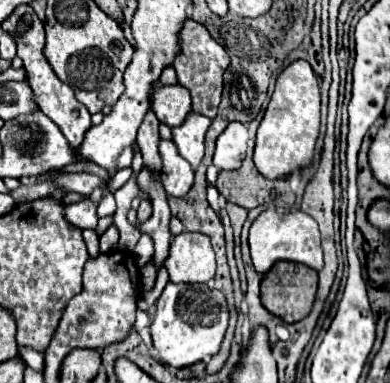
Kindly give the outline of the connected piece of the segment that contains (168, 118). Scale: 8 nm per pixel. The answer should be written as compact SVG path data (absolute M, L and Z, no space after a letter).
M182 84L158 86L158 90L154 90L152 100L154 100L154 112L158 120L168 124L170 128L180 126L184 118L192 112L190 90L184 88Z

